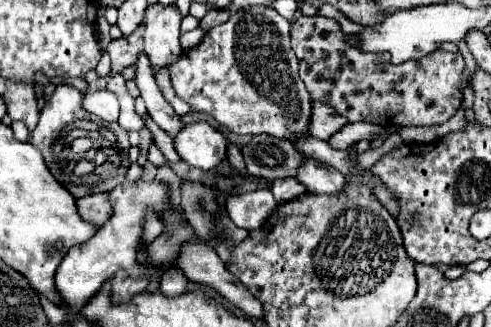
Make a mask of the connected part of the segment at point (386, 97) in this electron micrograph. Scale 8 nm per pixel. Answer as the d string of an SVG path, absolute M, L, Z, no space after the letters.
M301 16L291 26L291 46L299 58L299 74L305 82L313 100L331 104L337 114L345 116L349 122L375 122L375 124L393 124L393 126L433 126L447 122L459 108L463 92L459 82L463 78L465 60L457 52L435 52L417 62L405 62L399 66L375 66L375 56L361 52L357 46L349 46L345 34L339 30L339 24L325 16Z

